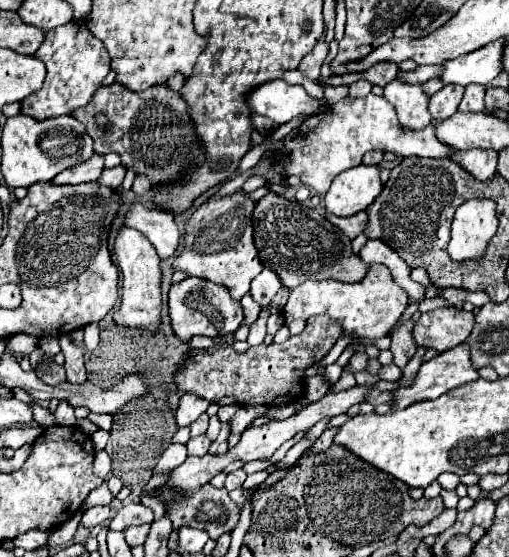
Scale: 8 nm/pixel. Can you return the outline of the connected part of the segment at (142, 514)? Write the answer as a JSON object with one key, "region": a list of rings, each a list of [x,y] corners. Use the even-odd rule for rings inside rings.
{"region":[[[127,504],[109,522],[109,528],[125,530],[131,526],[141,526],[141,524],[151,524],[151,522],[153,522],[153,510],[151,508],[145,508],[143,504]]]}

